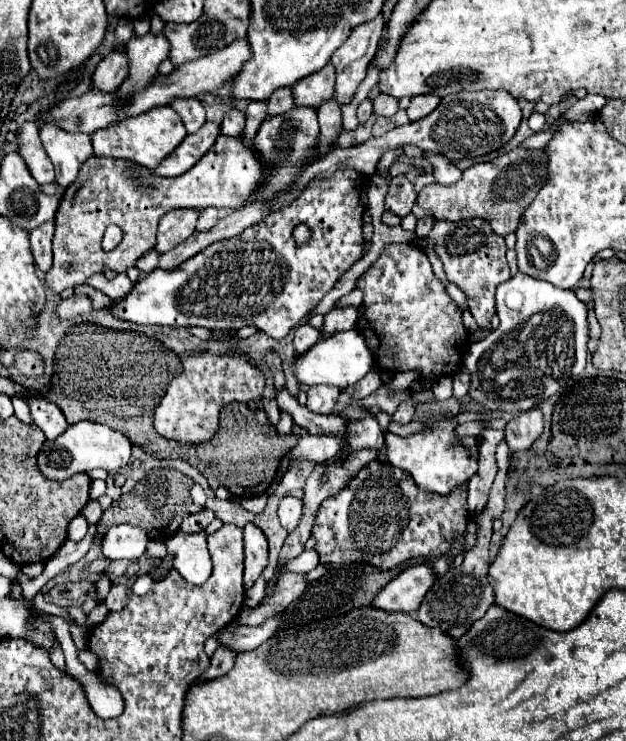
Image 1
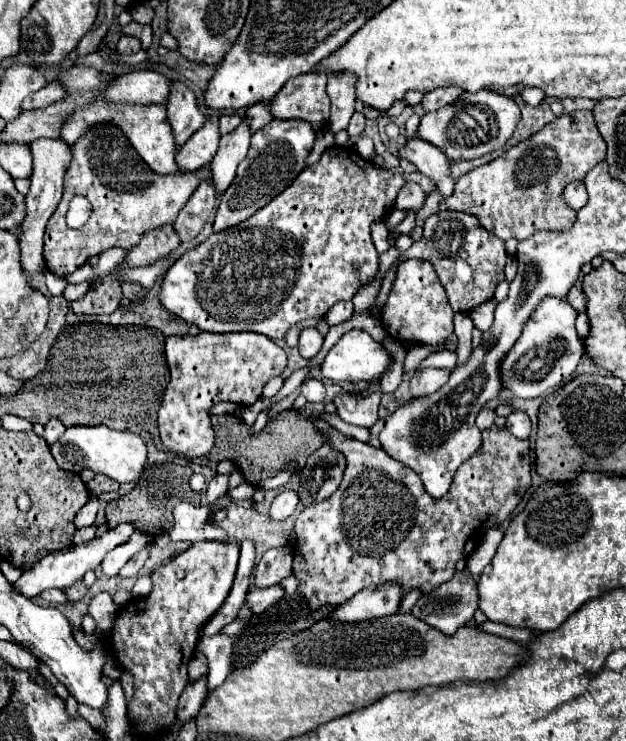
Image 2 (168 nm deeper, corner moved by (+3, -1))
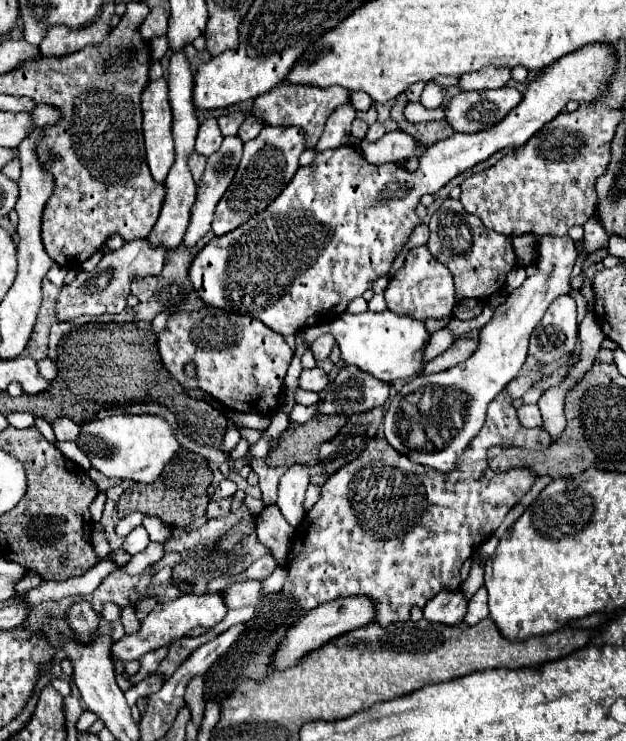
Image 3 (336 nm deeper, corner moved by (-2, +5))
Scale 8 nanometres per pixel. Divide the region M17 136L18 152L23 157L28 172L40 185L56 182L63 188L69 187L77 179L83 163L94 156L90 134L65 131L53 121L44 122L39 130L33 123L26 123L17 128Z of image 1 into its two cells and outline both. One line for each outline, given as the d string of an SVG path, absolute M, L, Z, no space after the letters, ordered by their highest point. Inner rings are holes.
M53 121L44 122L38 131L48 159L53 162L56 183L69 187L83 163L94 156L90 134L65 131Z
M26 123L17 128L18 152L40 185L56 182L56 172L51 159L43 147L38 128L33 123Z

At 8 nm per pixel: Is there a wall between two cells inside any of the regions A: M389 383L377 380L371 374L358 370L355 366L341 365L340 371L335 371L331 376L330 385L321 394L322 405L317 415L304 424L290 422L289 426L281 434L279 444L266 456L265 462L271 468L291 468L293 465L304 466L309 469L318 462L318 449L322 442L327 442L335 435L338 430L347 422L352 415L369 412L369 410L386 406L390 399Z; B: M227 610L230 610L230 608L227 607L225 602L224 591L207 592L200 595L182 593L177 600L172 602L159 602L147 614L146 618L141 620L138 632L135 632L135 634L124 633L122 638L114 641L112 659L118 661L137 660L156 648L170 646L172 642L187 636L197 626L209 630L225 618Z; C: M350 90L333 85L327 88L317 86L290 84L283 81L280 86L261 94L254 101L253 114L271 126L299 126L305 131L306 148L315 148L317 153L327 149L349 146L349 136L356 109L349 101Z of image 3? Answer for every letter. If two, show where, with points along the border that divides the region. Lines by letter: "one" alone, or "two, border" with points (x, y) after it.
A: two, border (317, 414), (342, 413), (347, 417)
B: one
C: two, border (348, 101), (339, 105), (328, 116), (322, 133), (314, 147)

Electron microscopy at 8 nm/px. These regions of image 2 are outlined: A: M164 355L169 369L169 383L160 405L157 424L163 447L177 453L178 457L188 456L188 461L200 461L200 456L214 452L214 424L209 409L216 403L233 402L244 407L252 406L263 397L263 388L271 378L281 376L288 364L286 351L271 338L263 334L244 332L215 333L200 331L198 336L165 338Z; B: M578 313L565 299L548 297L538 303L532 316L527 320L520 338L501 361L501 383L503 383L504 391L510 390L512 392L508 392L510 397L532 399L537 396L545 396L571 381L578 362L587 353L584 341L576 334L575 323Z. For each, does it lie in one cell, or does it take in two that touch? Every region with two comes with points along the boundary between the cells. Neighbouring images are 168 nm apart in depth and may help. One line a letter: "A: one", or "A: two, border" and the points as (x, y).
A: one
B: one

